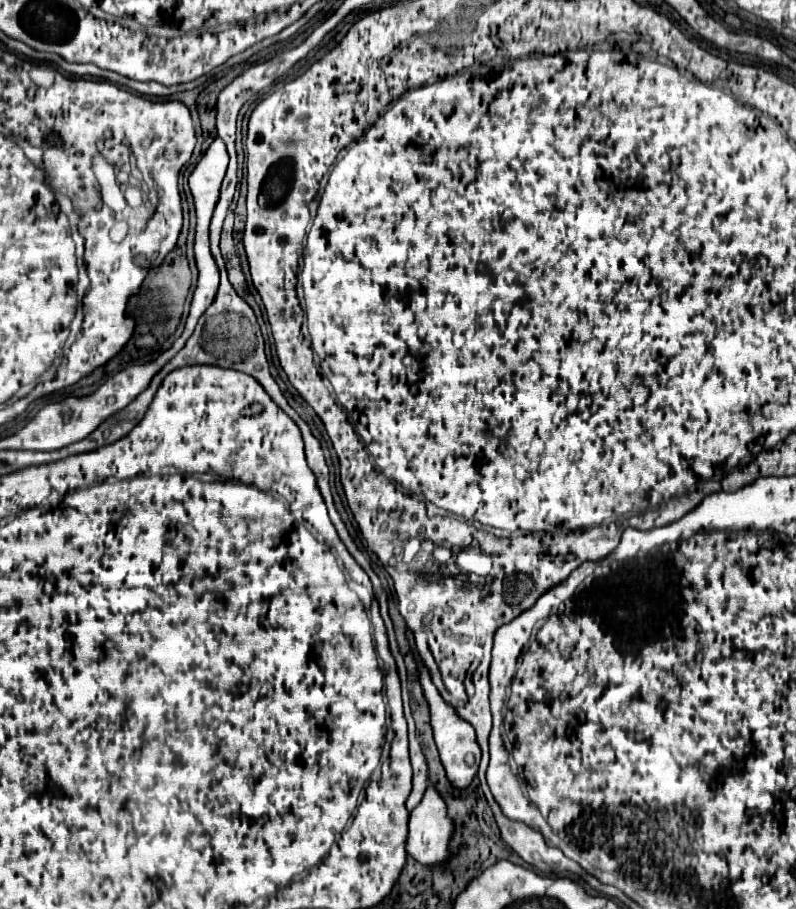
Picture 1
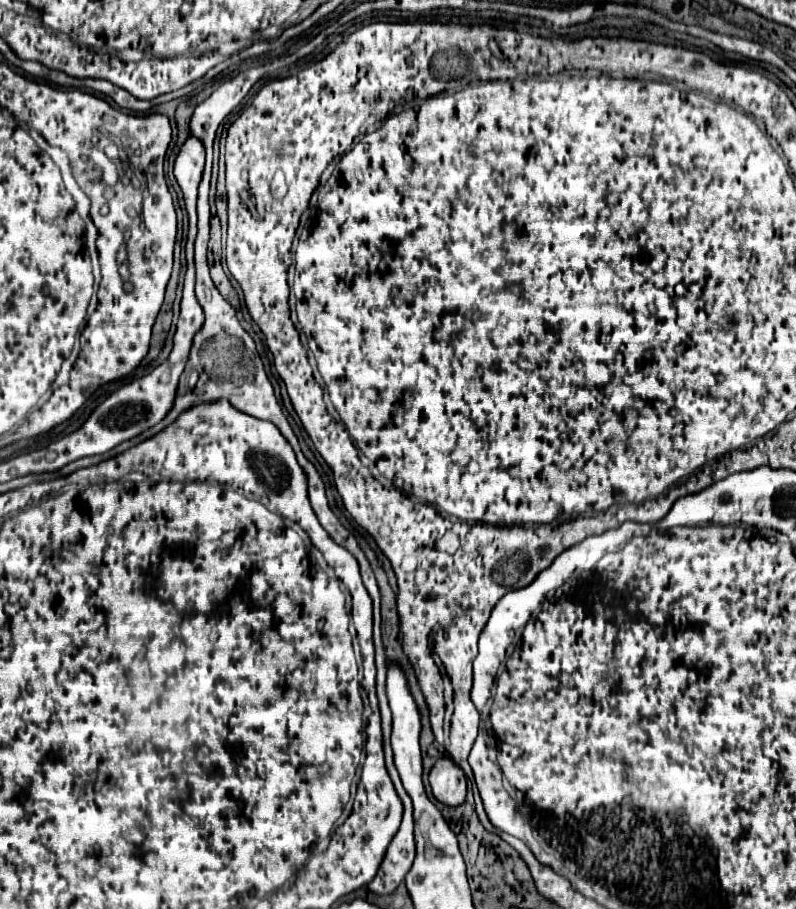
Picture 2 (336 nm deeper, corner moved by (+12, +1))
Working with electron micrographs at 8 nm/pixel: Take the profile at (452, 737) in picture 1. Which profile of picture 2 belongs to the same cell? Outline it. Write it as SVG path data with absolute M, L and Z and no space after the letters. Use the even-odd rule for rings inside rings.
M451 758L437 760L437 764L433 766L433 770L429 774L429 784L431 784L433 796L449 808L461 806L465 802L465 792L467 792L465 782L467 782L467 778L465 778L463 770Z

